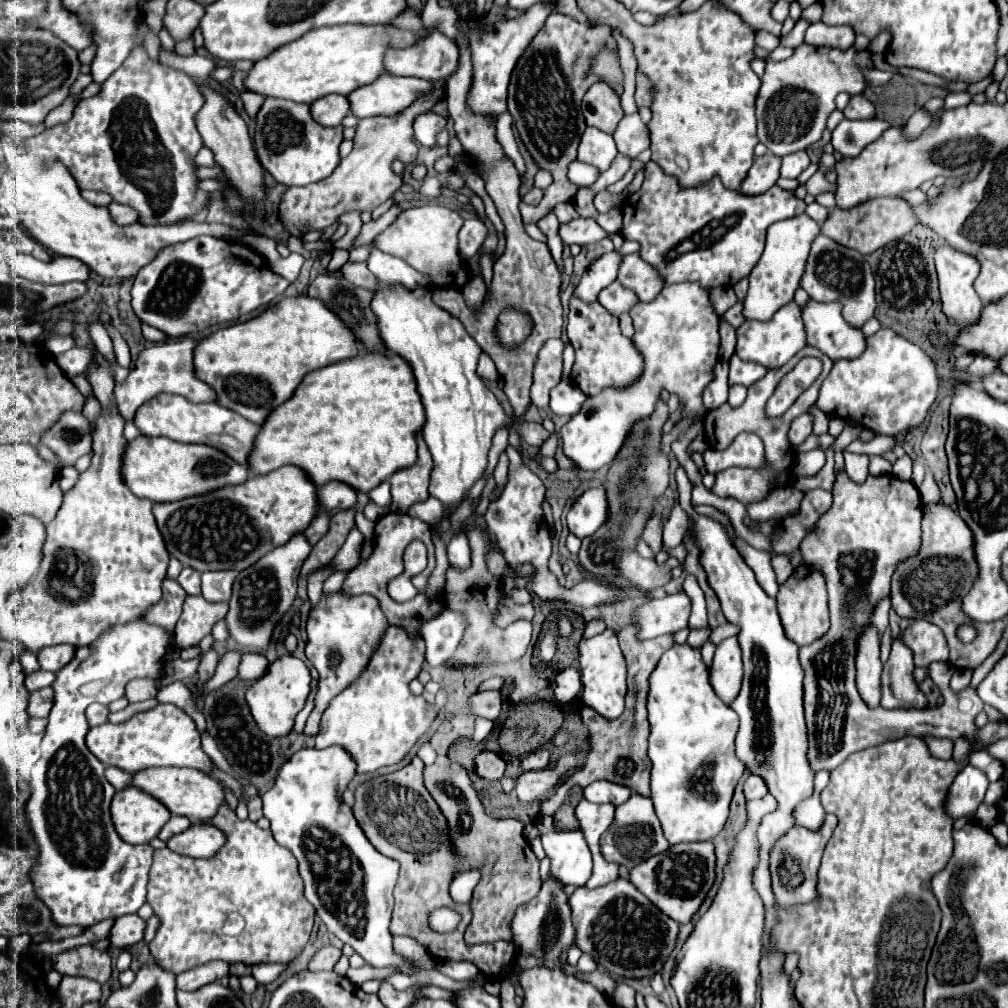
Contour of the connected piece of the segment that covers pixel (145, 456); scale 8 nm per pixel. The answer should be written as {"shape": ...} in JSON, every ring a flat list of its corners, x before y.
{"shape":[[140,435,138,439,126,445,122,475,128,489,136,497,150,499,154,503,164,503,202,495,226,485,244,483,248,479,248,469,210,445,192,445,172,441,166,437]]}

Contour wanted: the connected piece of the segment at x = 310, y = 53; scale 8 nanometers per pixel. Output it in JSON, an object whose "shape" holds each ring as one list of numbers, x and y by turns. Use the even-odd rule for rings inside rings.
{"shape":[[390,23,380,25,336,25,320,27,308,31,298,41,292,41,272,55,254,63,246,77,246,87,260,95,290,99,296,103,312,103,324,95,340,93,350,95,356,87,364,87,378,79,378,75,388,73,384,67,384,57,388,49,404,49,416,45,430,29,418,33,404,31]]}

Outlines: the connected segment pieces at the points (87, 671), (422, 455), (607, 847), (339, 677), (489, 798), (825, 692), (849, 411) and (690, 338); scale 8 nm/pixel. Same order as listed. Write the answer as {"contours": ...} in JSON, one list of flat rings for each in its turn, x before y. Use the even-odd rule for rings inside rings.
{"contours":[[[146,621,114,625,96,643,78,647,72,663,68,663,56,673,56,681,52,685,54,707,50,709,48,727,42,739,42,757,40,761,36,761,30,773,30,797,26,803,26,815,32,837,38,845,38,855,30,869,30,881,38,899,50,909,52,919,60,927,78,925,88,929,106,917,122,917,128,913,136,913,146,903,148,873,154,859,154,847,148,843,124,843,120,835,116,835,116,827,110,817,110,801,116,789,106,781,104,765,86,747,86,733,90,727,84,711,90,703,110,705,120,699,124,695,126,683,134,677,154,679,156,675,160,675,160,661,164,655,164,647,170,639,170,633]],[[418,439,418,461,416,465,398,471,390,477,392,485,392,509,398,513,408,513,414,503,426,501,428,493,428,477,432,469,432,457,428,445]],[[632,793,632,797,626,803,616,807,614,823,602,835,600,847,602,847,602,855,608,861,618,863,618,865,626,865,628,869,636,867,644,859,650,859,652,855,658,855,662,851,666,851,670,847,670,843,664,839,660,821,658,821,658,817,654,813,654,807,652,807,652,799]],[[334,593,328,599,322,597,318,607,310,611,306,623,306,657,320,673,320,689,316,695,316,707,306,721,306,735,316,735,319,732,322,713,328,707,330,699,334,699,340,691,344,691,344,687,354,683,364,673,364,667,368,667,368,659,372,659,372,653,376,651,378,641,380,637,384,637,384,631,388,627,390,623,388,619,384,619,378,601,372,595,344,597,340,593]],[[474,753,470,755,464,755,458,759,470,773,470,779,474,783,474,787,478,789,478,795,486,807,486,813,490,817,496,817,496,819,504,819,504,817,512,817,512,819,518,819,522,821,524,825,528,823,536,823,538,817,540,817,540,805,538,803,532,803,532,805,524,805,518,801,518,797,514,793,504,793,500,787,498,787,498,781,486,781,482,777,478,777,474,773]],[[836,471,836,481,832,487,834,503,832,507,818,519,816,531,806,535,800,543,800,553,804,563,816,565,822,569,826,587,828,587,828,603,830,603,830,629,826,635,800,649,800,663,806,671,804,677,804,709,808,723,808,759,814,771,820,769,836,769,850,753,880,745,904,735,912,737,934,737,934,739,950,739,956,741,960,737,968,739,968,743,976,743,978,727,974,723,976,715,983,711,984,703,976,697,974,689,964,689,962,693,954,693,950,687,940,689,944,703,936,709,870,709,856,691,856,653,858,639,862,631,872,625,872,613,876,605,890,595,890,577,898,561,914,555,920,547,920,519,922,519,922,501,916,485,912,481,900,481,894,475,868,475,864,483,854,483,846,471]],[[882,327,872,337,866,337,866,351,860,357,834,361,816,403,828,415,856,421,874,433,898,435,924,421,936,391,938,379,932,359,918,345]],[[676,283,676,285,668,285,660,291,660,295,650,301,650,303,636,303,630,309,630,317,634,321,634,337,632,341,636,343,638,351,644,355,646,359,646,369,644,375,630,387,626,389,604,389,600,395,590,397,582,411,578,415,574,415,562,429,560,429,560,437,564,443,564,455,574,461,574,465,582,471,596,471,604,465,610,465,616,457,616,453,620,451,628,429,632,427,632,423,648,417,654,411,654,403,660,397,662,389,668,389,668,393,676,393,680,397,680,401,686,403,686,411,682,417,692,415,692,413,702,413,702,391,704,387,712,381,712,367,718,361,718,345,720,345,720,337,718,337,718,315,714,313,710,299,708,299,708,289,702,289,698,283]]]}

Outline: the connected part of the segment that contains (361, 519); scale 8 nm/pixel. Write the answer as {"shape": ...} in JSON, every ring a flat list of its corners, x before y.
{"shape":[[356,513,356,527,358,527,358,531,364,535,364,541,370,543,372,537,374,537,374,523,368,521,362,513]]}

